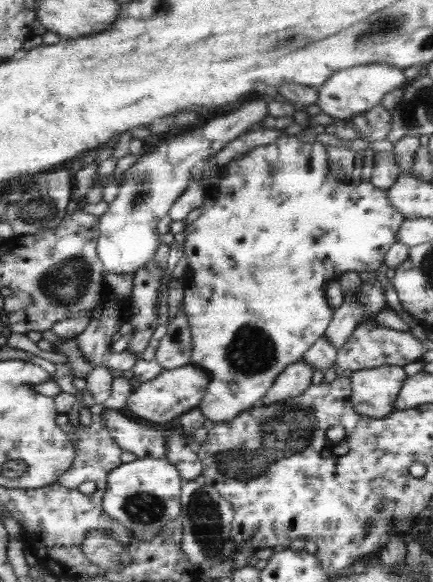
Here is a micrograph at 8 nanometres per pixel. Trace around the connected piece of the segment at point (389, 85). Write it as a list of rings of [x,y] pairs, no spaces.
[[[383,63],[364,64],[344,69],[334,74],[318,90],[315,110],[322,111],[335,119],[350,119],[380,105],[381,99],[389,92],[403,87],[407,81],[403,69]]]

